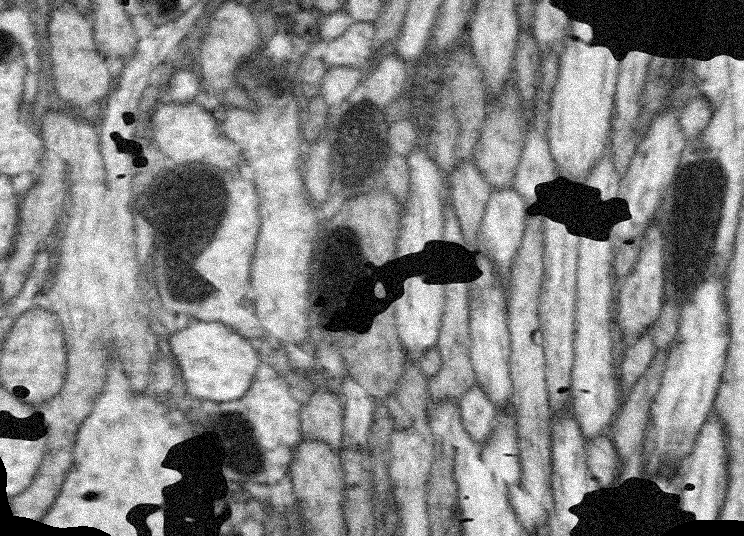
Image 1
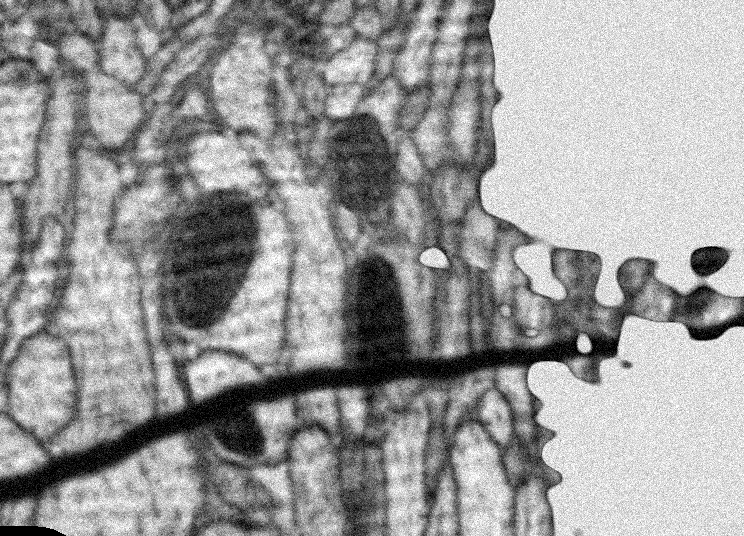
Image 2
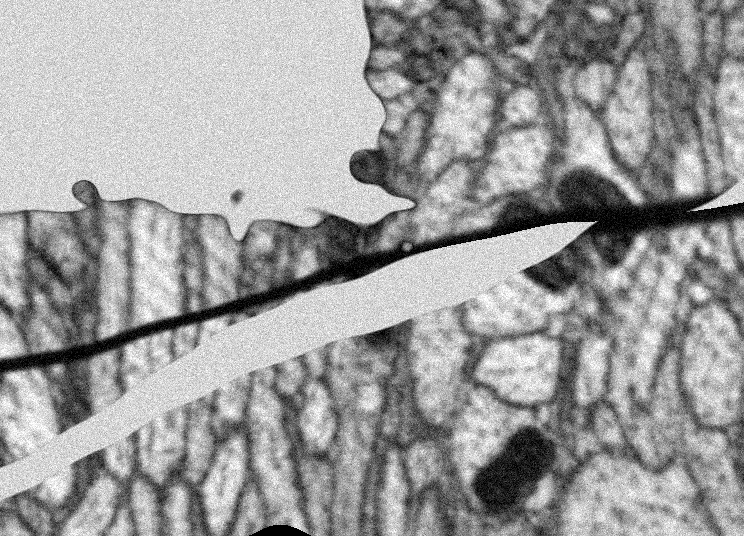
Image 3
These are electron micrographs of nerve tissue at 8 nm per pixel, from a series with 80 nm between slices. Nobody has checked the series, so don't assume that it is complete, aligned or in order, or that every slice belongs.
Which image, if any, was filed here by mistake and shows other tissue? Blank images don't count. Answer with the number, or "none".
none

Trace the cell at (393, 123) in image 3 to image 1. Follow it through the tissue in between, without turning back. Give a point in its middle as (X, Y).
(339, 83)

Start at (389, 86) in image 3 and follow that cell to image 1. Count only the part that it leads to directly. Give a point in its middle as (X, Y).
(350, 49)

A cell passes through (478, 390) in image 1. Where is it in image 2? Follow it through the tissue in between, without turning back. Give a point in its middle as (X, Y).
(495, 412)

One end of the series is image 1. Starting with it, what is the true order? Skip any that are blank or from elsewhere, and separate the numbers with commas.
1, 2, 3

